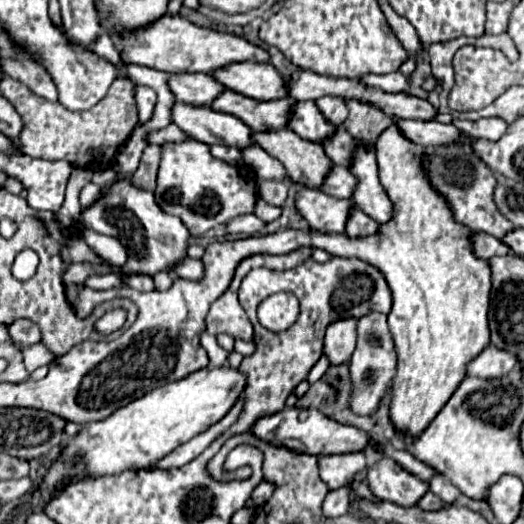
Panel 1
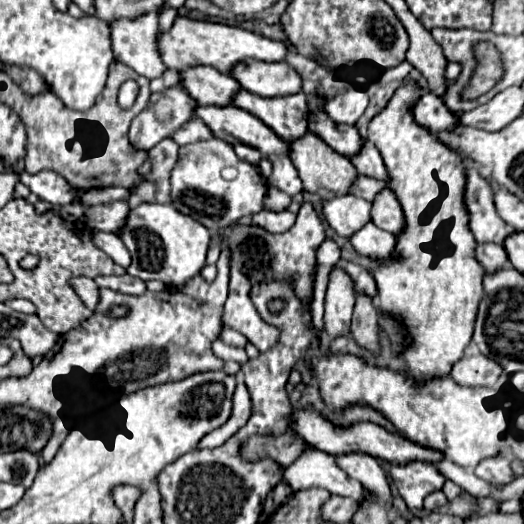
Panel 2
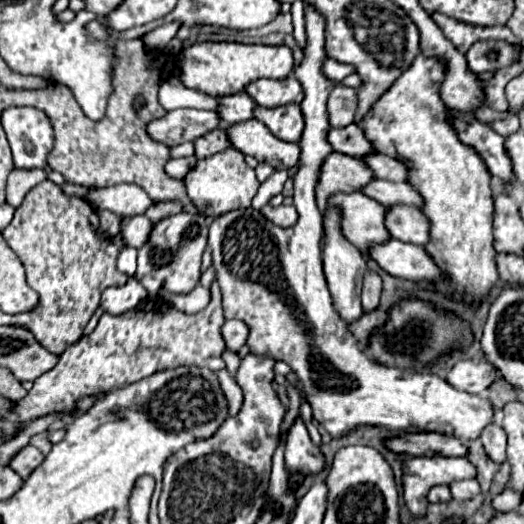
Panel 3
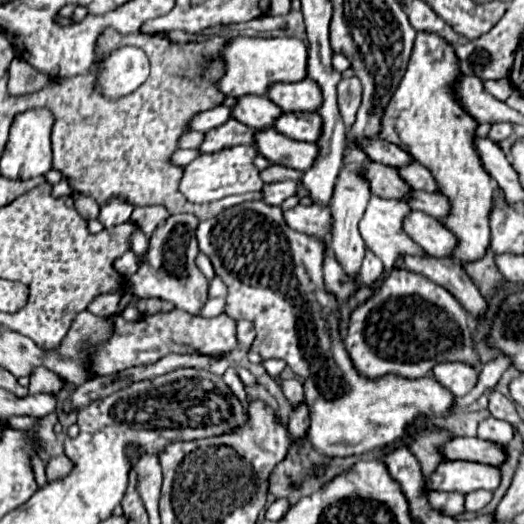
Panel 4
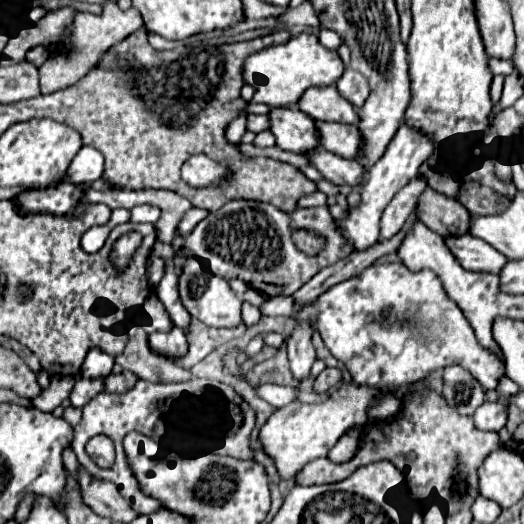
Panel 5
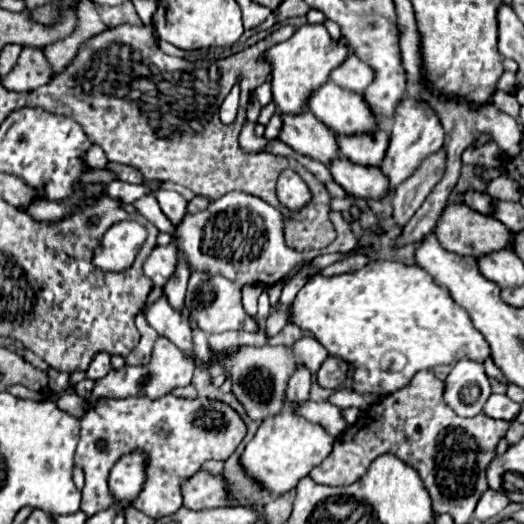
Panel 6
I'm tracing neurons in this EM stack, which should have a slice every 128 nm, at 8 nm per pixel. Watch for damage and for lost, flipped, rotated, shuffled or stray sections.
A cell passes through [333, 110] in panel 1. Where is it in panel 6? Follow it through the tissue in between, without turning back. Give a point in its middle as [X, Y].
[354, 76]

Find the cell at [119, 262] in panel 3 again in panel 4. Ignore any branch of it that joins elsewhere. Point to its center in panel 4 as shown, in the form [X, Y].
[128, 264]

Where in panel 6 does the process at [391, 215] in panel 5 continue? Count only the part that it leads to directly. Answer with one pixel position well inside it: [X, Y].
[409, 198]

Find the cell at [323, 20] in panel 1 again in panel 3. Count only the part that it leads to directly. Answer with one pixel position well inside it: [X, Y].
[385, 54]

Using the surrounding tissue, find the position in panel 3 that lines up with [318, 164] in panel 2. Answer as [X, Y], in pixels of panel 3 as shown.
[303, 160]

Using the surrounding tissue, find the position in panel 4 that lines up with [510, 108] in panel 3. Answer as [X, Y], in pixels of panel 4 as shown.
[497, 111]

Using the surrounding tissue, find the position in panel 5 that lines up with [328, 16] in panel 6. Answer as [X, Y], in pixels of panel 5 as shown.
[341, 28]

